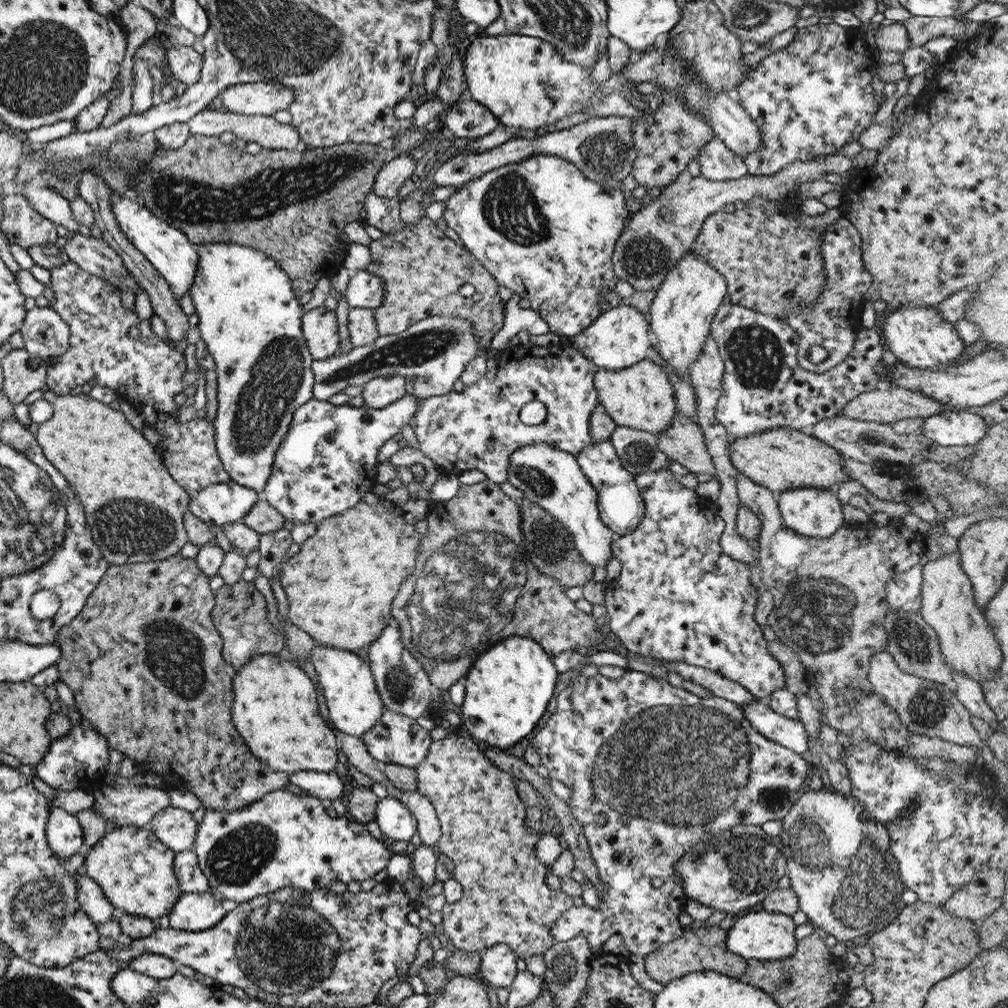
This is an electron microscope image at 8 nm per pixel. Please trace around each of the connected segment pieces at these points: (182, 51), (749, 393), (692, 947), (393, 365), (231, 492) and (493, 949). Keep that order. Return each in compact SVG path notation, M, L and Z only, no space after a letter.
M164 45L167 52L168 73L185 86L193 85L200 77L203 58L191 46Z
M721 303L713 313L708 336L715 342L724 364L715 418L725 428L728 442L771 428L789 427L805 431L815 422L837 415L843 404L857 394L869 392L880 384L883 346L875 330L861 329L845 360L823 374L807 372L799 367L795 360L797 338L794 331L780 318L739 304Z
M697 924L689 929L683 930L681 936L675 940L657 947L654 951L647 953L644 958L645 973L661 985L673 981L673 979L689 972L713 971L738 978L743 974L746 960L735 954L731 954L725 948L727 932L715 926L702 926Z
M429 316L408 326L404 332L380 337L365 346L352 347L343 353L335 352L329 358L312 360L314 376L312 396L326 401L347 386L362 386L379 376L401 376L405 380L405 392L417 398L441 396L451 391L465 363L483 354L477 349L472 336L471 322L451 316Z
M235 482L209 484L194 493L188 502L188 510L205 524L223 526L241 521L258 501L257 491Z
M493 944L482 950L477 978L495 989L509 988L517 972L512 953L507 944Z

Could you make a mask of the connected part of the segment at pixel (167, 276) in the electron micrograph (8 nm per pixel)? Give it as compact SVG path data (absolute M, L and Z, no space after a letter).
M109 192L110 202L112 202L112 212L116 222L120 225L122 234L131 242L131 245L137 249L145 259L153 266L158 276L167 284L173 294L175 301L179 296L185 296L189 292L191 284L195 279L197 269L197 253L195 253L195 244L187 239L178 229L160 222L153 214L150 214L139 200L129 199L127 197L115 197L113 192Z

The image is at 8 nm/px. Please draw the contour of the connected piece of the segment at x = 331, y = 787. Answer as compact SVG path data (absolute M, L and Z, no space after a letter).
M299 770L288 775L288 784L294 784L307 791L307 794L318 799L343 799L343 780L334 772L324 773L313 770Z

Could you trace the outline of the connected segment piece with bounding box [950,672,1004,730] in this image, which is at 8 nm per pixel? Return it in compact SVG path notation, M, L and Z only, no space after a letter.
M957 672L950 674L951 679L956 683L956 700L970 713L971 716L980 718L987 723L992 730L1004 728L997 722L995 713L990 709L984 700L982 688L978 682L967 677L962 677Z

